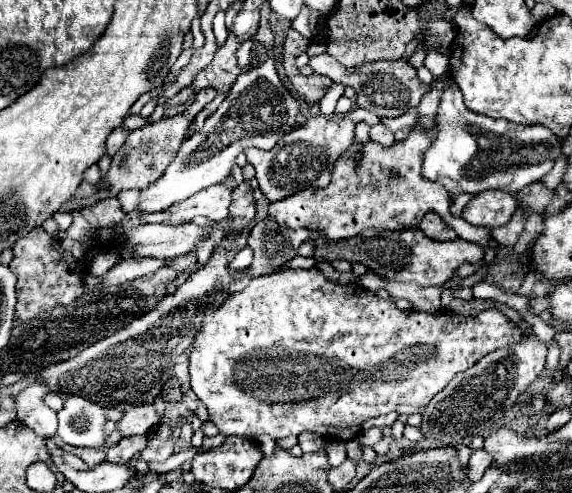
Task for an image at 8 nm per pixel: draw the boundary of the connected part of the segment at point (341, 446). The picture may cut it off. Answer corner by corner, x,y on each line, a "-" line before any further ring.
333,441
327,445
327,455
329,455
329,463
331,467
339,467
345,459
347,459
347,449
343,441

